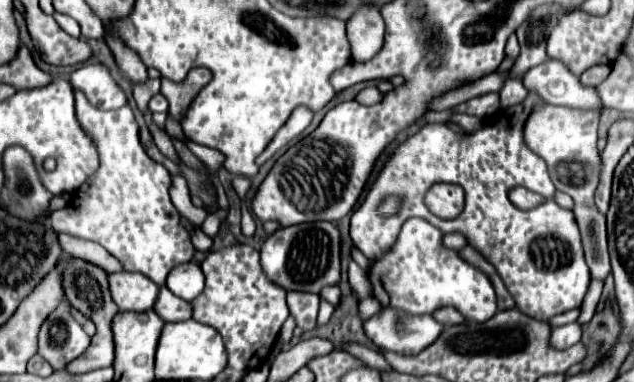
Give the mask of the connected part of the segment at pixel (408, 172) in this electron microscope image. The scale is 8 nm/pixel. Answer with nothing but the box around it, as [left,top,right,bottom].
[351,95,603,323]

